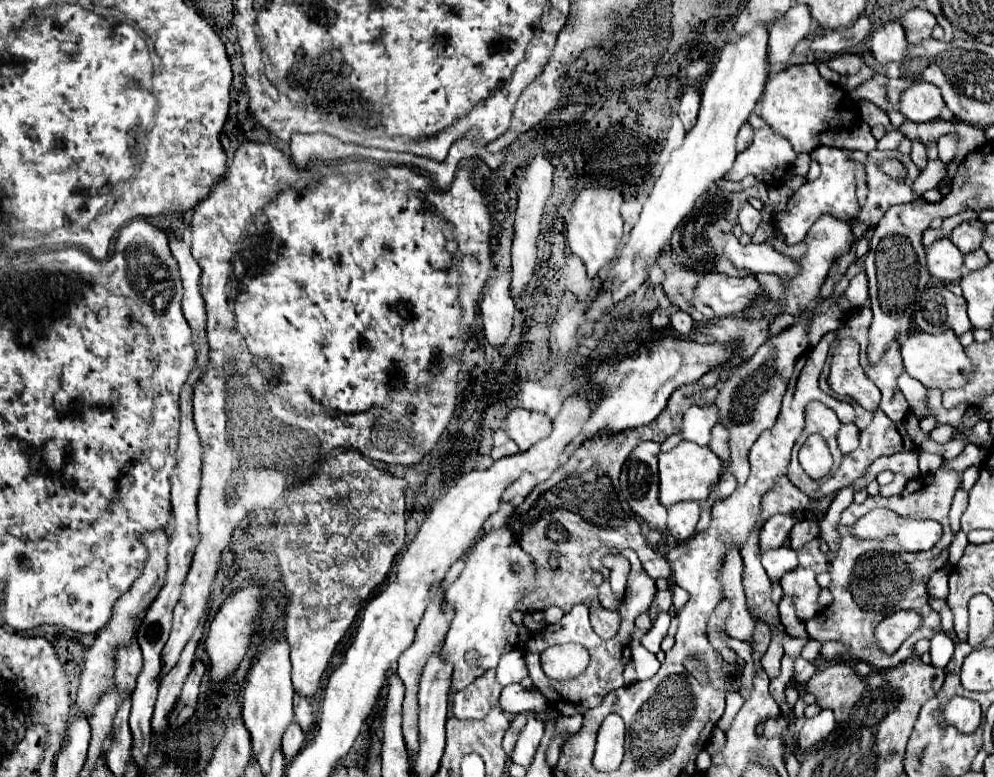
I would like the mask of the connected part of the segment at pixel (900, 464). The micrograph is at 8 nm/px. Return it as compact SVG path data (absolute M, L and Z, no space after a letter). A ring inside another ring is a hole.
M918 449L902 451L902 453L896 453L896 455L890 455L890 457L880 457L878 461L874 461L872 467L868 467L868 471L858 481L854 481L854 487L858 491L864 489L870 481L874 481L874 477L880 471L886 471L886 469L890 469L892 473L902 471L908 479L914 479L920 473L918 471Z

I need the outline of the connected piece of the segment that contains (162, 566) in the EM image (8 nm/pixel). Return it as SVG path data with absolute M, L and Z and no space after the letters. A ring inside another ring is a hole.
M152 531L152 533L144 533L142 541L146 543L150 557L146 561L144 573L134 581L134 585L130 587L130 591L126 591L126 595L122 595L112 611L112 617L108 621L108 625L104 627L104 631L100 631L96 635L94 645L86 651L86 665L80 677L80 687L78 687L78 695L76 695L76 707L78 713L86 719L92 717L92 709L94 703L98 703L98 699L114 685L114 651L118 651L122 645L130 645L132 635L134 635L134 627L136 627L136 619L144 613L144 609L150 609L150 605L154 603L154 597L160 593L162 585L166 585L166 547L168 547L168 537L164 531Z

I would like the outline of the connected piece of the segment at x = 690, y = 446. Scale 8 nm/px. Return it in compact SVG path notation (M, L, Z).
M682 441L670 453L658 453L658 499L664 507L670 507L678 501L704 501L710 493L710 485L720 481L722 461L708 449L690 441Z

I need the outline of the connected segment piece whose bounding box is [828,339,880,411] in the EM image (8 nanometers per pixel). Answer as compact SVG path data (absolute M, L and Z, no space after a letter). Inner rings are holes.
M842 339L832 355L828 385L838 395L848 395L864 409L874 411L880 403L878 387L864 377L864 371L858 363L858 343Z

